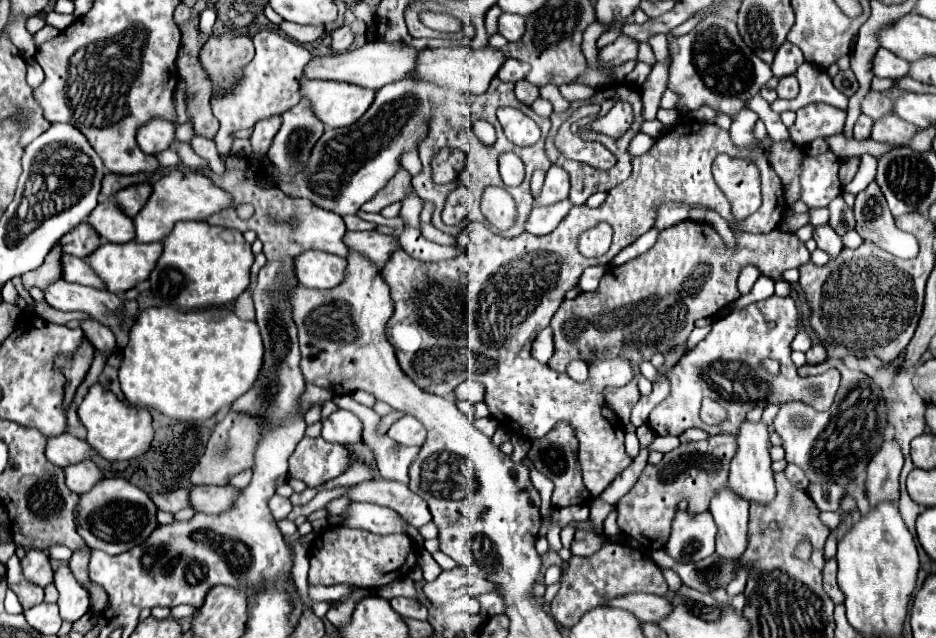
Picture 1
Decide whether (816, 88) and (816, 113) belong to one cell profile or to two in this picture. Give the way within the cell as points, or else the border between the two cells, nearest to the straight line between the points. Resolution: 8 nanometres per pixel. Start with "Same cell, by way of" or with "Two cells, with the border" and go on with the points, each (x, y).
Two cells, with the border (796, 111), (809, 103), (826, 103), (834, 108), (846, 111)

